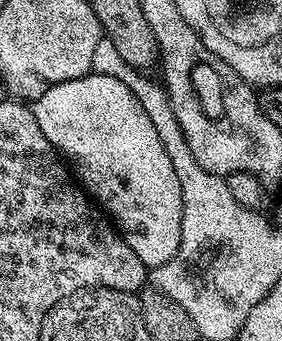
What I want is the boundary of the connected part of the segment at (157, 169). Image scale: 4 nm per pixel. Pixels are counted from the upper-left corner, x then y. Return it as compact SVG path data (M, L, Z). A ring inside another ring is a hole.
M89 74L50 86L31 109L52 147L65 157L72 156L75 179L110 214L126 246L150 270L170 262L182 238L182 186L150 114L142 110L130 89L113 76Z

